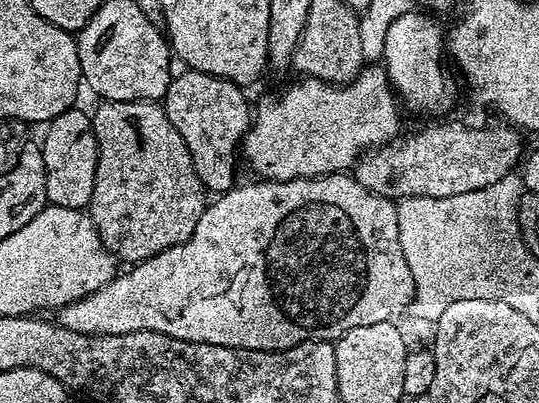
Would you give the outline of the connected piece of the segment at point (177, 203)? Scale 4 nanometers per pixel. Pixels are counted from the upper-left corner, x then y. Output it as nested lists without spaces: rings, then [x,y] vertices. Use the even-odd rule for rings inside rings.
[[[107,100],[98,103],[97,113],[92,113],[93,133],[97,139],[97,169],[95,170],[95,190],[89,199],[88,213],[91,223],[97,227],[97,233],[101,236],[101,241],[107,246],[107,250],[118,261],[129,260],[130,265],[140,264],[143,260],[149,260],[155,254],[167,250],[171,246],[179,246],[191,238],[199,218],[203,214],[207,203],[207,189],[201,183],[199,174],[195,170],[195,162],[191,162],[191,154],[175,126],[167,118],[164,107],[160,103],[152,100]]]

